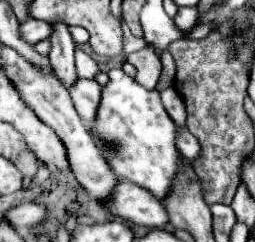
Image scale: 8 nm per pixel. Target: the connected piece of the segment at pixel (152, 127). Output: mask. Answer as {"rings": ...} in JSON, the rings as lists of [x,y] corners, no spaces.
{"rings":[[[122,68],[108,72],[110,82],[102,88],[102,102],[98,118],[92,130],[104,134],[108,142],[120,146],[120,154],[102,154],[110,168],[126,180],[150,190],[158,200],[166,200],[176,184],[176,174],[182,170],[182,156],[176,146],[178,126],[168,116],[158,90],[142,88],[134,78],[130,78]]]}

